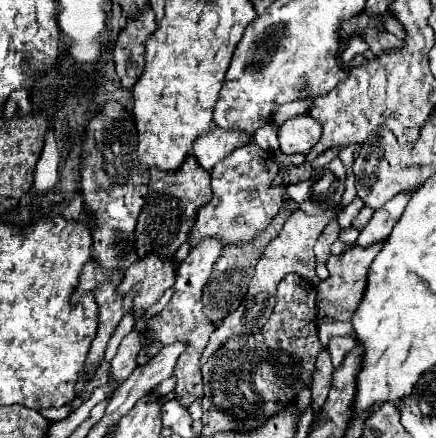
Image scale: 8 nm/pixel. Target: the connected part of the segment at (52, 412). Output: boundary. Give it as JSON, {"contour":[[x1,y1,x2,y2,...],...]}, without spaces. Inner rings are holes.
{"contour":[[66,404,62,408,44,408,44,410,40,410,40,414,50,418,50,420,62,420,62,418,66,418,70,414,70,406]]}

